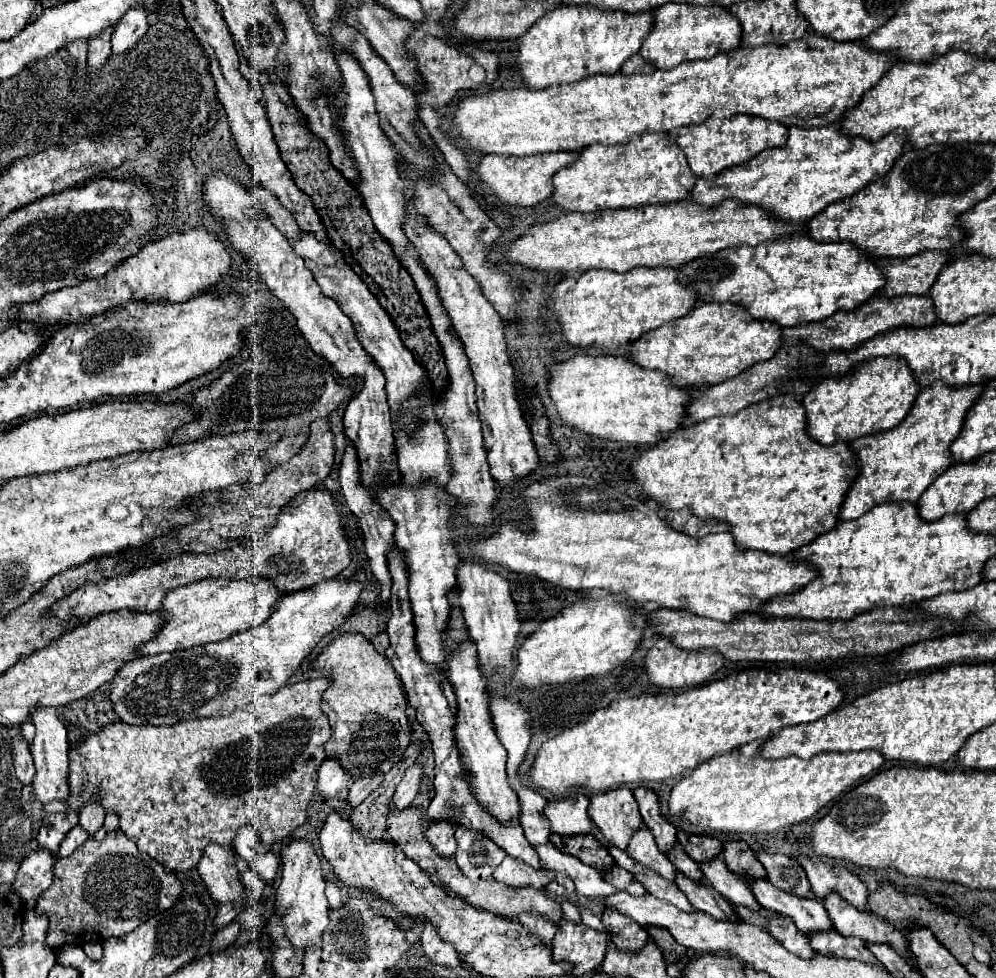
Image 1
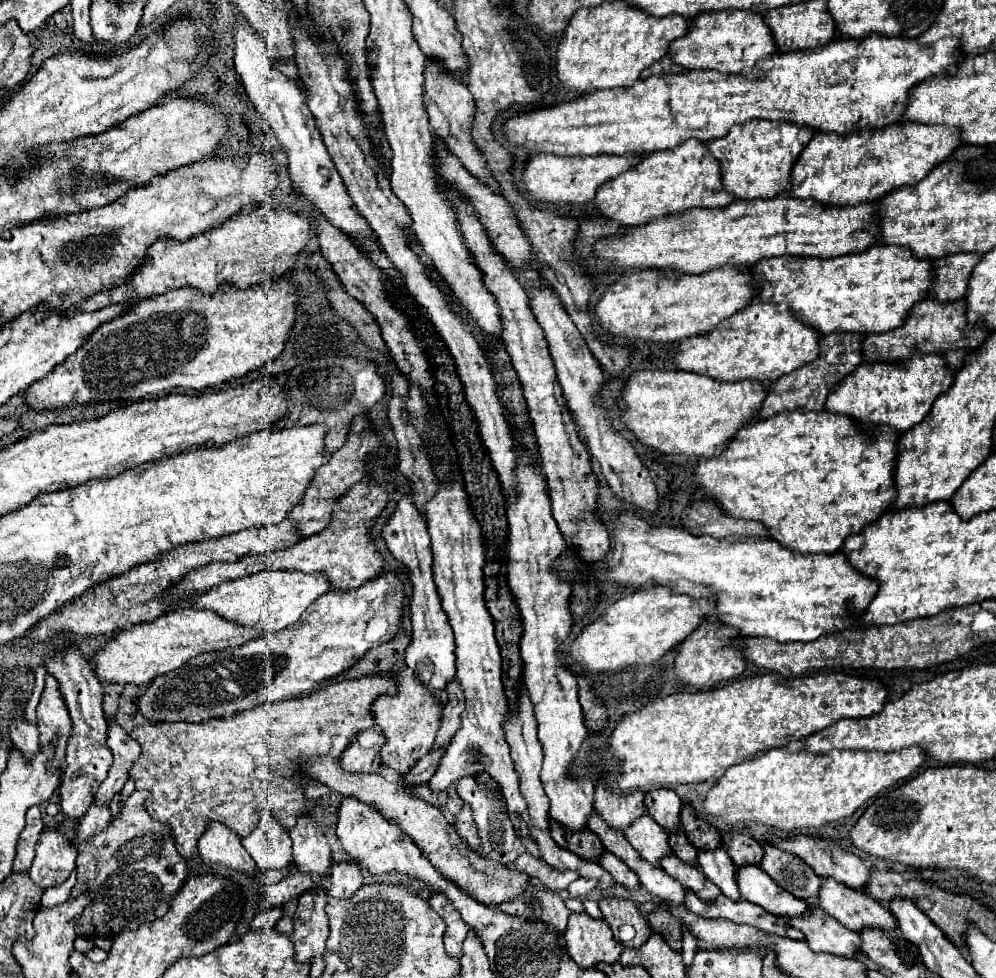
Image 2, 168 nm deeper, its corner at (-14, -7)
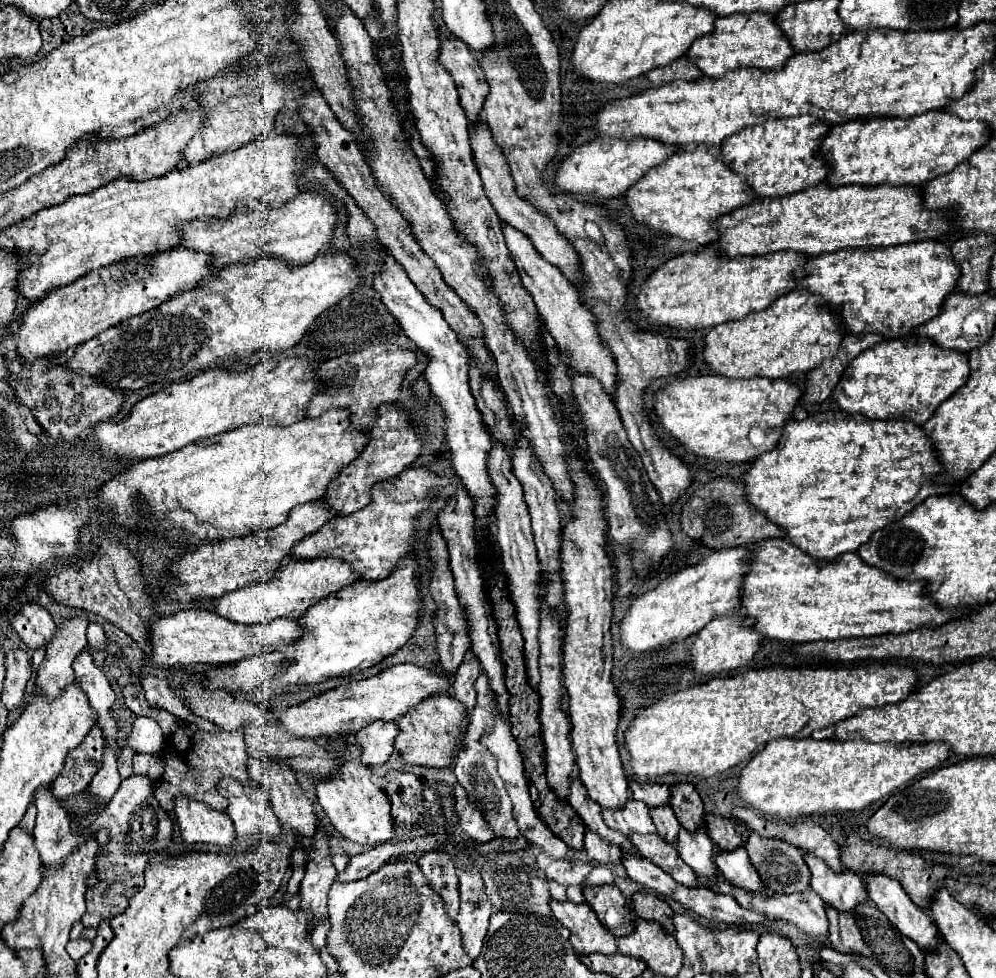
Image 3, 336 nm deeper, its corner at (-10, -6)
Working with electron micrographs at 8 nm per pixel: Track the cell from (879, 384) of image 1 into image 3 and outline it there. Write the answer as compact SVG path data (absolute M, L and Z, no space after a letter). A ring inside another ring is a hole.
M915 335L883 341L859 355L841 375L831 397L841 411L861 413L871 419L901 419L923 425L943 403L951 397L969 375L965 353L939 349L929 339L915 339Z

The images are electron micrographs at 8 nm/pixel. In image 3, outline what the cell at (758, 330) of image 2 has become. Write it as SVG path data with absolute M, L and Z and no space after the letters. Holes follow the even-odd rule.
M791 291L763 311L713 327L703 341L703 359L715 375L779 379L795 371L809 371L835 355L843 335L837 315L823 309L815 295Z

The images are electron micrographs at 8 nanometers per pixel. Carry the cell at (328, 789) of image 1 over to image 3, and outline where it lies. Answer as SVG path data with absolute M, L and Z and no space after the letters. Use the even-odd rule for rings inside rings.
M375 721L367 727L363 727L359 733L351 737L355 745L361 747L361 763L365 767L373 765L383 765L389 755L393 753L393 739L397 735L395 723L385 723L385 721Z

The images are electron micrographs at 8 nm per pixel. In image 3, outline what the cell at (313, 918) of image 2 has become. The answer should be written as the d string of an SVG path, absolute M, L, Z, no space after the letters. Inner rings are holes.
M319 829L319 839L315 839L313 843L313 851L305 867L305 879L301 881L301 891L299 891L301 911L311 913L309 931L313 931L313 927L327 917L327 891L335 875L337 871L329 861L327 839L323 835L323 829Z

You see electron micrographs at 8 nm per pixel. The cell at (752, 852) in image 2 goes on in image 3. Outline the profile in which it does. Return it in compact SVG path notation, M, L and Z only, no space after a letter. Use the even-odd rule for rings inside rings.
M707 815L707 835L713 839L713 843L721 851L735 851L737 847L743 847L749 837L749 829L735 819L723 819L715 815Z

